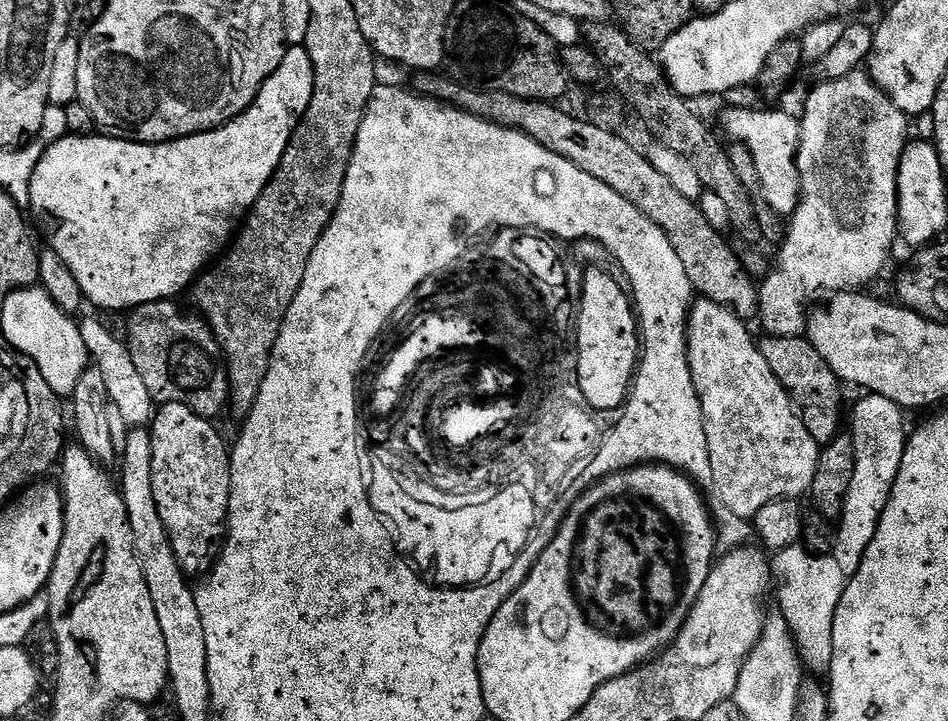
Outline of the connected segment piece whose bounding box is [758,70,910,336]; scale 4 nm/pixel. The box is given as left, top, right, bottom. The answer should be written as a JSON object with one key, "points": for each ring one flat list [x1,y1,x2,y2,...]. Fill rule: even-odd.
{"points":[[864,70,815,86,817,88,804,104,804,116,799,117,800,145,796,165,800,175,800,205,787,221,776,269,773,272,771,269,759,285,758,324,769,336,804,336,810,315,810,308,804,303,811,296,867,289,867,284,883,270,888,251,898,244,900,211,896,183,904,147,910,143,910,117,894,106]]}

